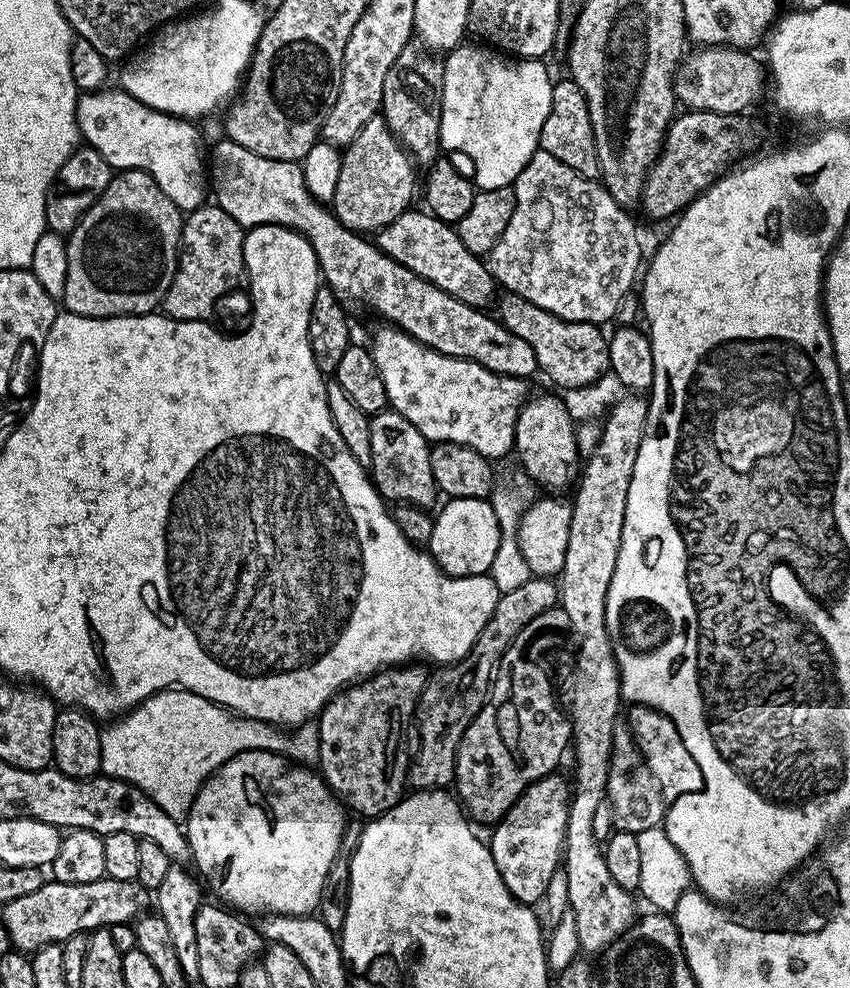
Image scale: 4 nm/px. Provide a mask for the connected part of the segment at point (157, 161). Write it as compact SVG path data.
M121 88L83 93L76 101L76 121L81 139L98 150L115 171L142 169L154 178L164 194L184 213L204 206L208 172L202 160L200 136L185 117L174 117L138 102Z

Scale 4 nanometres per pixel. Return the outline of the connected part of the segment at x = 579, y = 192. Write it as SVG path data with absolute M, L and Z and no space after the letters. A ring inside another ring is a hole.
M537 150L530 158L530 162L526 162L522 174L518 174L514 187L516 189L516 205L514 206L514 214L510 214L510 226L506 226L506 230L502 230L502 238L498 238L498 242L486 257L488 269L492 272L492 279L501 289L526 298L534 306L542 306L542 310L550 310L550 314L554 314L558 318L603 325L604 320L610 319L619 310L624 295L631 290L635 280L637 283L638 273L642 268L642 260L640 264L640 240L636 237L635 222L628 217L629 213L621 208L618 202L614 202L614 198L604 188L603 183L588 180L582 174L570 170L570 166L558 162L558 158L554 158L554 154L546 154Z

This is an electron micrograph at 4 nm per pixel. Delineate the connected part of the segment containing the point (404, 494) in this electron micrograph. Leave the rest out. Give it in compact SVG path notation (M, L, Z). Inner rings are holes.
M391 410L377 412L371 417L370 454L372 466L370 479L376 491L388 502L413 504L431 509L438 497L434 474L430 470L430 441L402 414Z

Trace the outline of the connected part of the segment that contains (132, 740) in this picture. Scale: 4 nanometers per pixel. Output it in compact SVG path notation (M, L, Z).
M165 690L147 696L131 712L123 713L119 719L109 724L112 725L100 733L101 773L142 789L155 804L166 810L166 814L170 814L170 818L179 821L183 821L192 809L200 787L239 752L276 752L300 766L316 766L320 763L320 729L315 723L297 724L288 731L275 724L252 720L248 716L237 716L213 700L183 690Z

